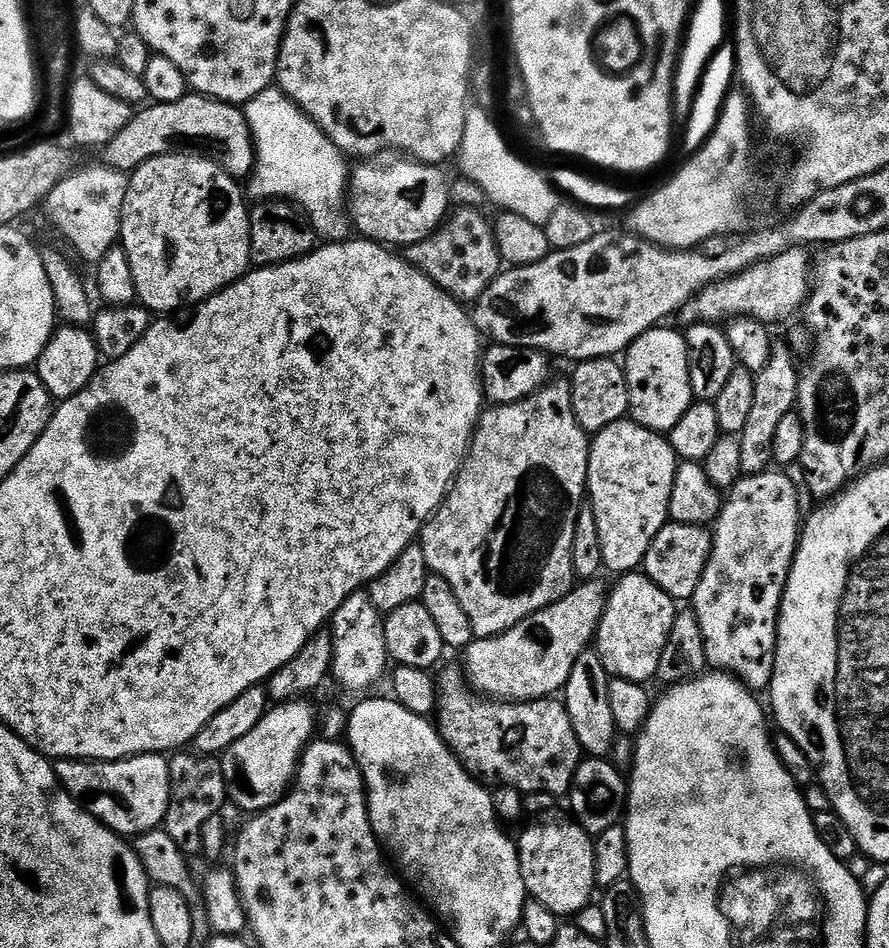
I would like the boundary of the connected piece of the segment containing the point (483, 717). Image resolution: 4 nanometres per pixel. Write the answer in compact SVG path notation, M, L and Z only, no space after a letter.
M448 668L438 676L438 730L452 751L473 773L481 777L493 776L496 780L502 780L498 782L525 780L528 784L549 784L552 788L568 790L571 789L576 767L580 765L582 749L578 742L578 734L574 734L574 726L570 722L570 714L563 699L556 698L552 702L549 708L541 710L540 716L532 716L527 703L497 702L474 690L468 676L461 669L459 672L456 668Z

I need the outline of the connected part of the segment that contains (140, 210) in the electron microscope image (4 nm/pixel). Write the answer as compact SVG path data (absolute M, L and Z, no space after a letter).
M169 150L161 152L159 156L152 156L144 164L137 168L128 176L128 189L126 198L122 206L120 215L120 239L126 254L129 256L129 264L133 270L133 282L136 284L136 295L139 301L146 305L153 313L168 314L171 308L176 308L179 304L188 304L191 300L203 302L208 297L213 296L220 289L228 284L233 284L239 280L245 272L249 271L253 263L252 254L252 217L250 215L249 201L244 201L244 192L240 189L241 181L233 176L219 159L211 160L208 156L203 156L200 152L175 152Z

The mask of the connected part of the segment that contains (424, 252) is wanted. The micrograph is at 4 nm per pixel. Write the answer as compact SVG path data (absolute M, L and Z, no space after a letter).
M476 208L449 211L440 227L417 244L407 245L406 256L434 283L445 288L461 302L479 300L481 293L502 271L499 242L496 240L493 221L487 220Z

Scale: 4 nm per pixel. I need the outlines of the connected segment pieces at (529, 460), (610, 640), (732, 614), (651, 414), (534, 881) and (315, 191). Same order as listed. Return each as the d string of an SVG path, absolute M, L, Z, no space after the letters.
M567 379L555 380L544 384L536 392L518 402L497 404L489 407L481 415L480 421L476 423L476 430L472 434L472 442L468 446L468 457L464 459L460 473L457 474L456 480L449 488L448 495L445 496L440 509L425 524L424 531L418 537L418 542L424 547L429 569L437 576L447 577L452 584L472 624L472 631L477 637L497 636L499 632L505 632L506 629L525 620L527 616L532 616L538 610L558 602L574 586L572 547L574 546L574 530L582 511L580 503L585 503L586 500L590 436L584 431L574 412L571 383Z
M643 571L623 573L616 585L611 585L604 617L596 628L595 651L599 652L613 677L648 682L660 670L660 659L668 645L670 630L678 611L677 601L659 588Z
M761 470L741 475L727 489L720 506L720 515L714 521L712 553L698 582L698 590L691 598L699 625L702 626L707 661L716 662L718 664L715 665L732 671L754 690L767 689L772 683L780 607L802 531L800 492L795 482L784 473L787 471L772 471Z
M668 326L648 328L643 332L634 343L628 345L622 356L622 363L630 394L628 406L631 419L635 420L637 424L643 425L644 428L668 434L671 433L674 426L678 426L682 414L686 414L688 407L693 404L694 397L688 369L688 342L685 333L683 331L675 332L672 328L664 327Z
M544 812L521 836L518 836L520 869L524 884L531 899L541 900L551 912L578 914L587 904L593 903L592 891L598 888L596 882L596 845L593 833L587 832L575 815L564 812Z
M271 86L246 104L248 125L256 143L254 181L268 198L283 198L300 205L308 214L317 237L332 242L350 232L350 208L346 203L346 168L344 156L335 140L279 87Z

